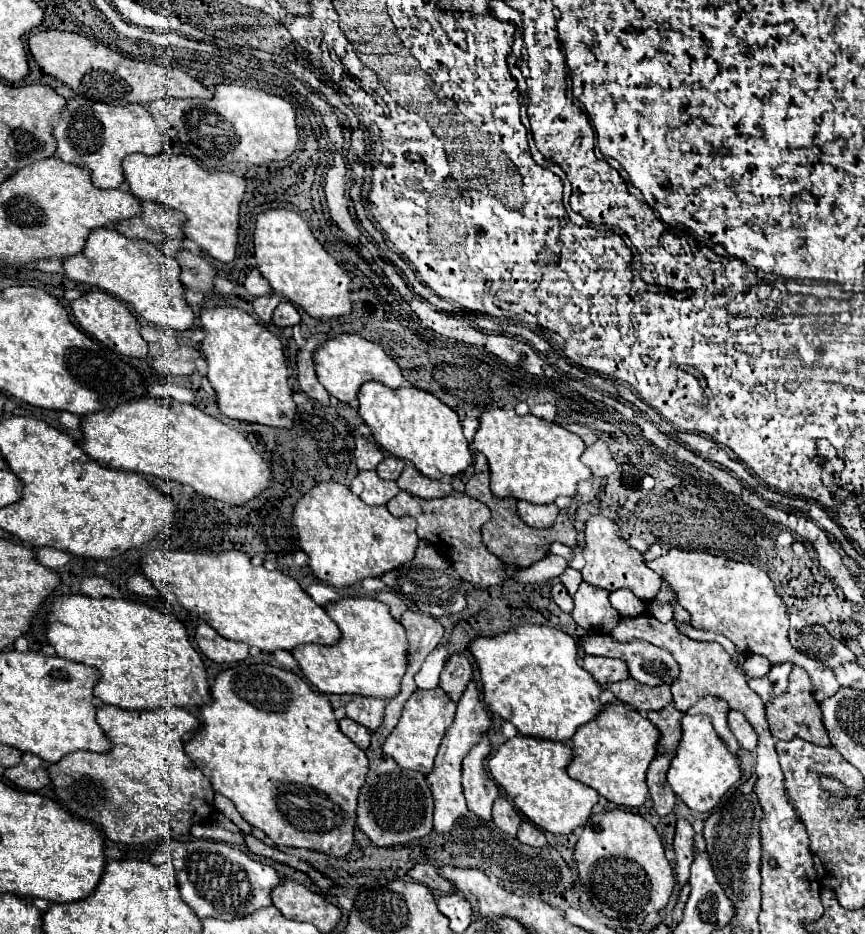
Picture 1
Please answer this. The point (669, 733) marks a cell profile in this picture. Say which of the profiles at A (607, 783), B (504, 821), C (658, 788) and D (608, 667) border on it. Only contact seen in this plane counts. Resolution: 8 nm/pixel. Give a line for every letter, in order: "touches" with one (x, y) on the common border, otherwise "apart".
A: touches (657, 729)
B: apart
C: touches (666, 751)
D: apart

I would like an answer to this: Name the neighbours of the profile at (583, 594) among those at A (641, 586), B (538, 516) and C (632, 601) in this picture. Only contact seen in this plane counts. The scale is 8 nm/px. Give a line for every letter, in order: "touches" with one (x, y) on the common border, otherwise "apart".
A: touches (596, 586)
B: apart
C: touches (613, 606)

